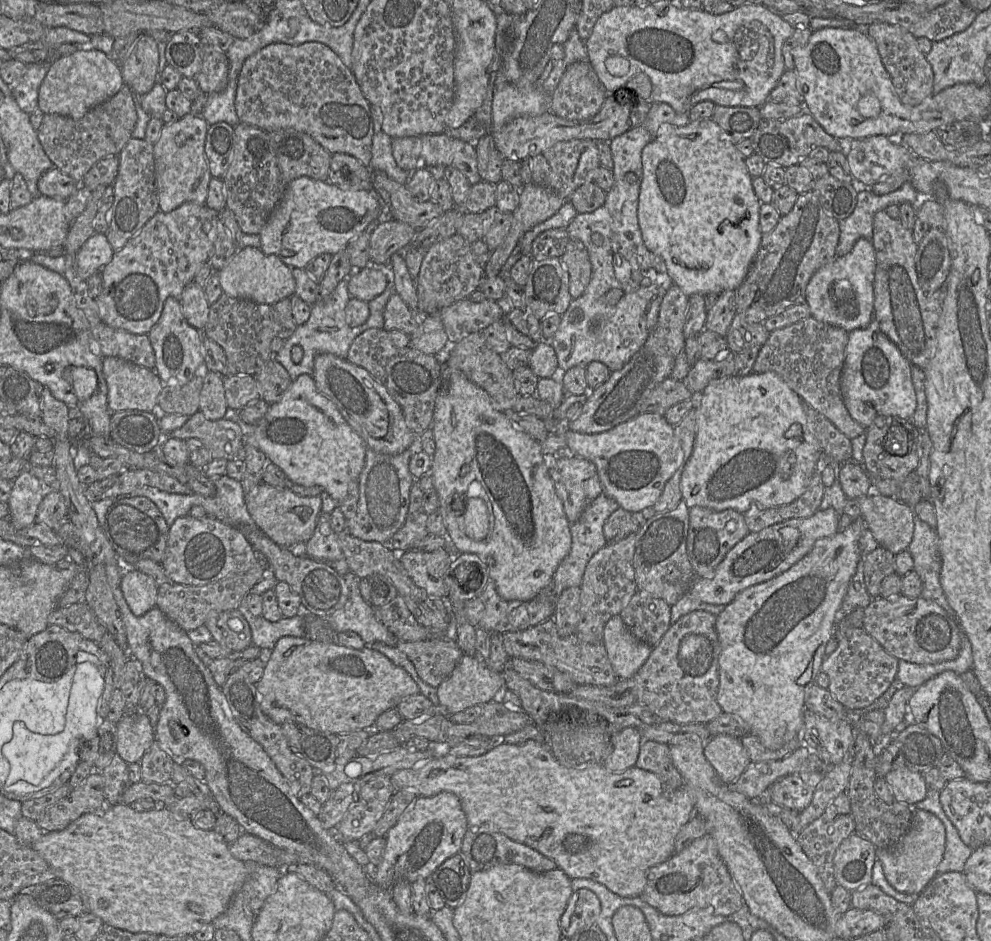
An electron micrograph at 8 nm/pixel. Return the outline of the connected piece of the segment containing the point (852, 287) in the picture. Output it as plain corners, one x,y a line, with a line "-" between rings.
859,239
850,253
835,258
811,277
805,293
811,317
848,333
868,326
874,318
875,269
876,257
872,241

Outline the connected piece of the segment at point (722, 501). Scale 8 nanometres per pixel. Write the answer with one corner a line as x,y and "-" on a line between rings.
752,372
745,376
734,375
713,380
699,395
696,395
694,407
696,408
696,437
680,481
682,497
689,508
701,506
715,511
733,509
745,514
752,509
781,507
799,498
809,487
813,475
817,471
820,472
820,458
823,453
817,439
808,428
803,401
777,373

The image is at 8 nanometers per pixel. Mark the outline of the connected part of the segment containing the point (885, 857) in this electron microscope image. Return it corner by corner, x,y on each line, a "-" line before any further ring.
913,809
909,830
891,848
876,848
886,880
897,891
919,895
938,874
938,866
945,851
945,827
932,813

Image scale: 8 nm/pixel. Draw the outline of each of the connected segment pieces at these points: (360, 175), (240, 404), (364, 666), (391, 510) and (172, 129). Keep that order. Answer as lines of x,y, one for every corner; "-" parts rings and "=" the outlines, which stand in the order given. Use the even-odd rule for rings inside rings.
346,153
331,157
327,181
345,190
372,190
370,167
=
229,376
223,380
229,408
239,411
250,403
261,399
258,384
253,376
=
305,637
279,639
270,653
262,678
255,685
263,713
276,724
300,723
308,728
332,734
357,730
373,731
379,715
396,707
402,698
420,693
419,686
406,670
368,646
355,650
=
417,437
412,446
400,454
381,454
372,449
367,449
365,465
359,476
357,512
354,518
346,520
346,531
349,534
360,540
387,544
393,535
404,525
409,508
410,490
416,481
409,471
409,462
413,454
421,450
420,441
417,440
=
192,114
175,123
163,125
159,139
153,147
159,211
171,212
185,202
205,204
212,178
204,152
209,125
202,116

